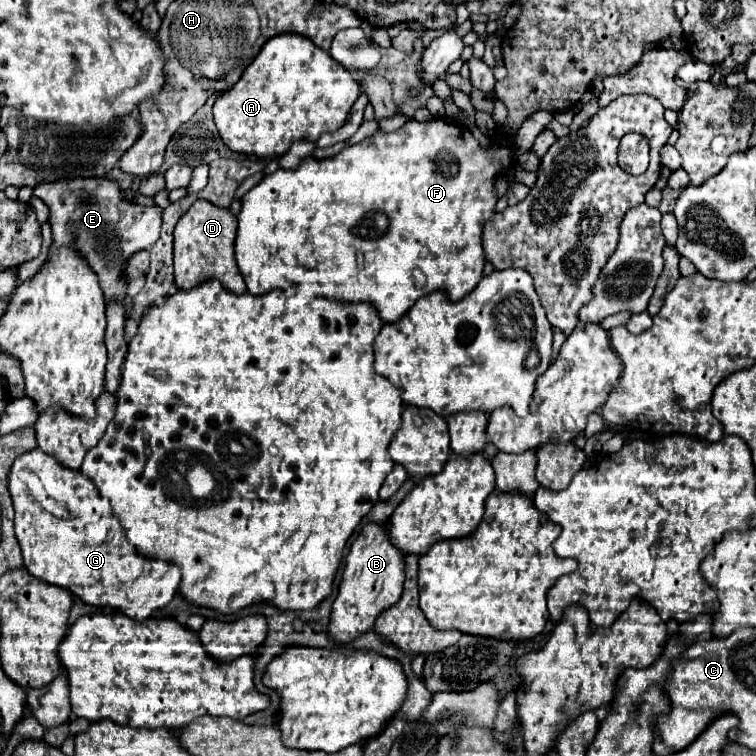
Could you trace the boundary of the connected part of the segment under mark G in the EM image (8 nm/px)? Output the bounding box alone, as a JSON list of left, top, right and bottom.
[9,450,181,620]

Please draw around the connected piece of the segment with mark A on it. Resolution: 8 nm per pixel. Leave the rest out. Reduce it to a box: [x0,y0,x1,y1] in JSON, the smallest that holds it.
[213,36,359,158]

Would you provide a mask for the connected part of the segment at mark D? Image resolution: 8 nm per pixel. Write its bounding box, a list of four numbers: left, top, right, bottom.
[173,200,245,294]

